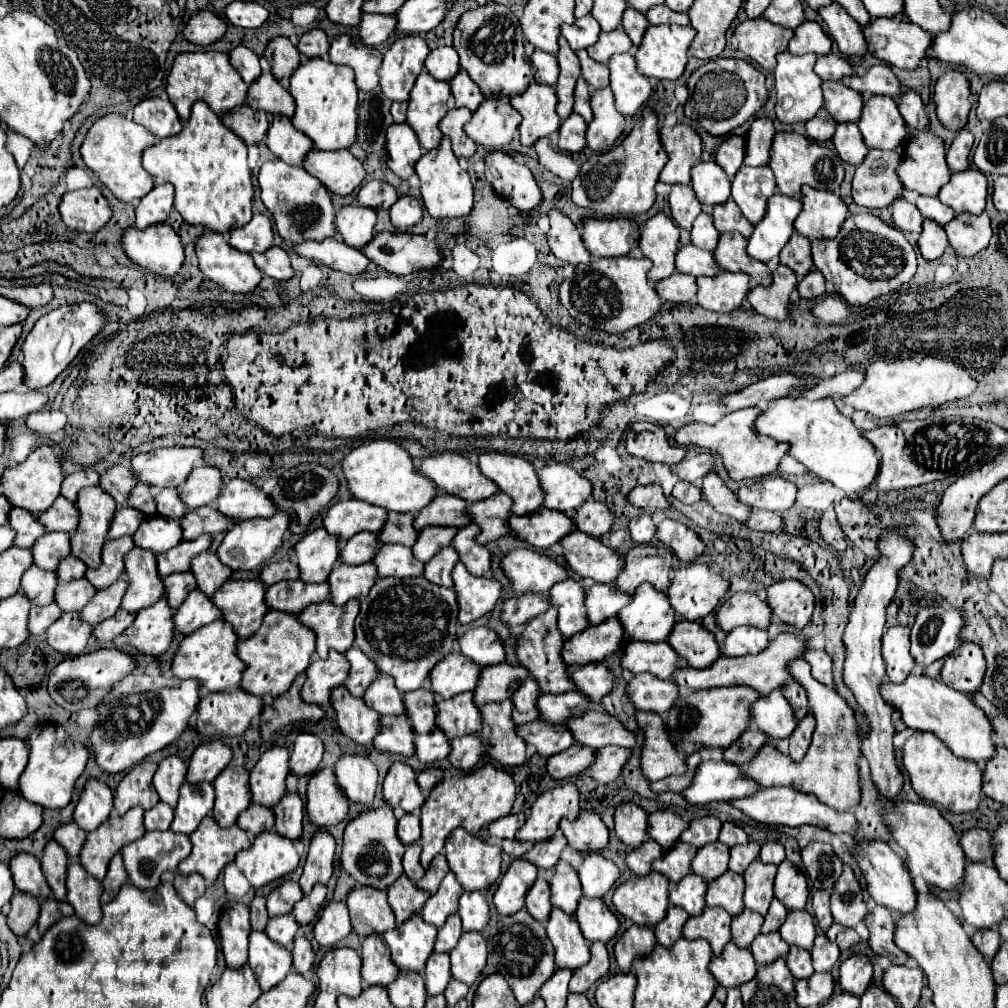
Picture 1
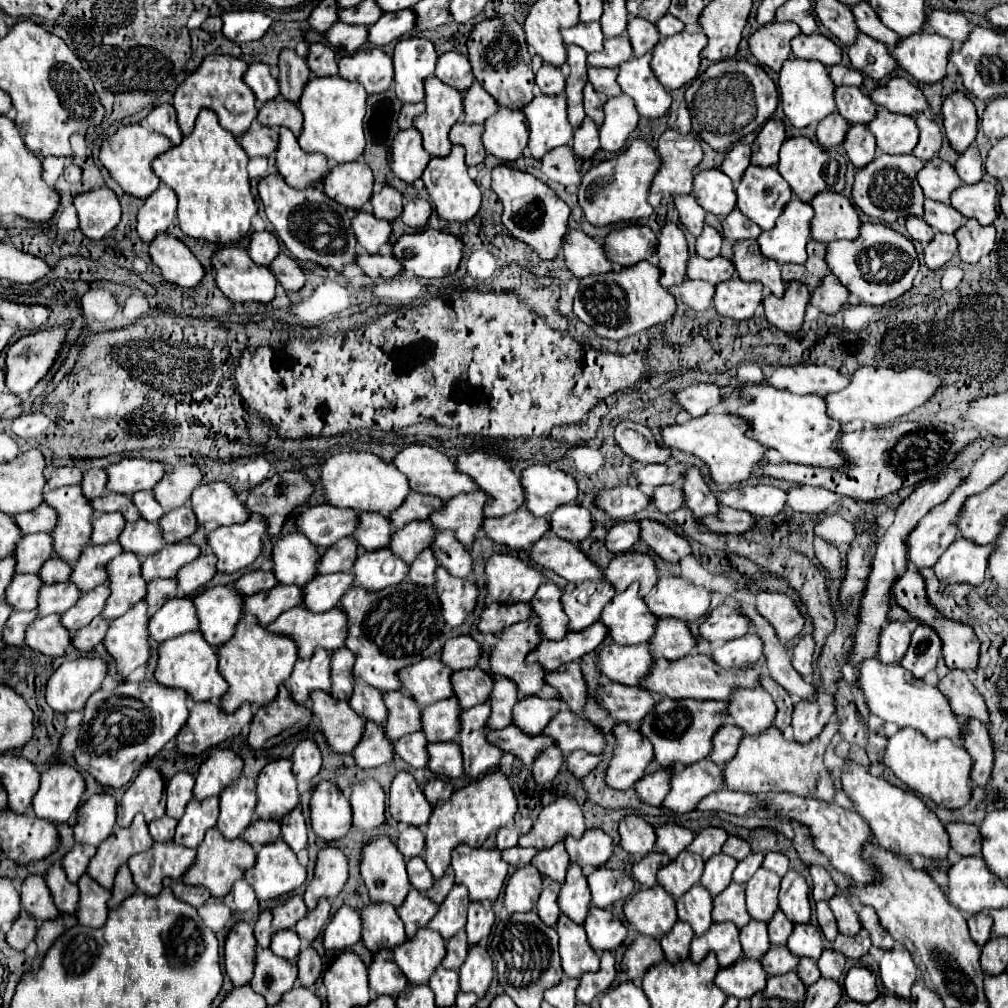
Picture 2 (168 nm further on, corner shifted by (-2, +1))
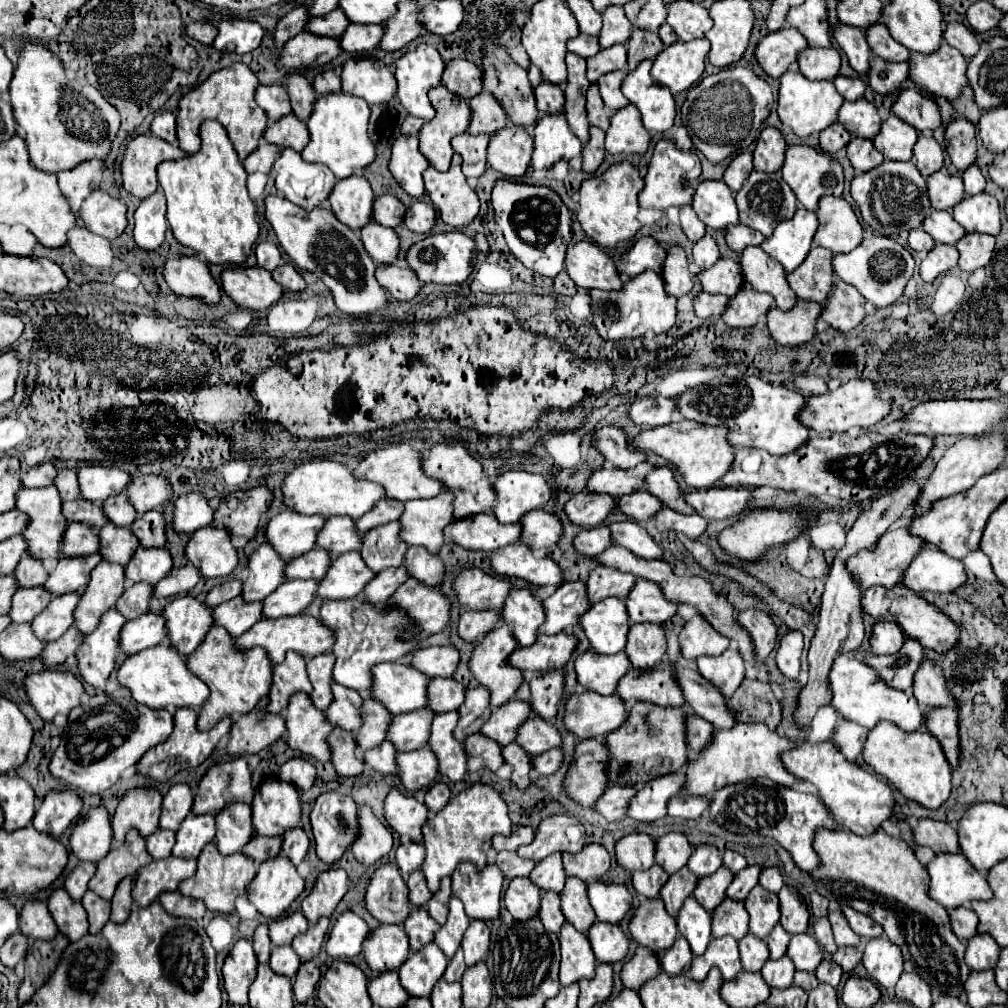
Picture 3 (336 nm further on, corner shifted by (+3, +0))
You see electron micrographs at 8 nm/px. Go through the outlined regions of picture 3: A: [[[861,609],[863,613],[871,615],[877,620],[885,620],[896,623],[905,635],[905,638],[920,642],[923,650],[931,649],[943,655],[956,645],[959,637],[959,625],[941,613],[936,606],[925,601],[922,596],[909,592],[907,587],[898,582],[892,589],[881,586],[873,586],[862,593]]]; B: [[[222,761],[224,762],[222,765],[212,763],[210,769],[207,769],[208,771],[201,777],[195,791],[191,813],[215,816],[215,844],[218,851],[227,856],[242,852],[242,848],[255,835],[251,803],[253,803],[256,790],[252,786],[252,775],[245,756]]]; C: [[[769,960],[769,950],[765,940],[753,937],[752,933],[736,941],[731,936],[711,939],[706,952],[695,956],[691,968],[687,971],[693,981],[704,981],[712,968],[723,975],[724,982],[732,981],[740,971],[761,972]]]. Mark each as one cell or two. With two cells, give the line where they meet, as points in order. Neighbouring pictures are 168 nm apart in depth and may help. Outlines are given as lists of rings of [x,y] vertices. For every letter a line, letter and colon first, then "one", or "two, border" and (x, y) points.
A: one
B: two, border (250, 805), (239, 801), (232, 803), (215, 816)
C: two, border (738, 942), (738, 954), (743, 969)

